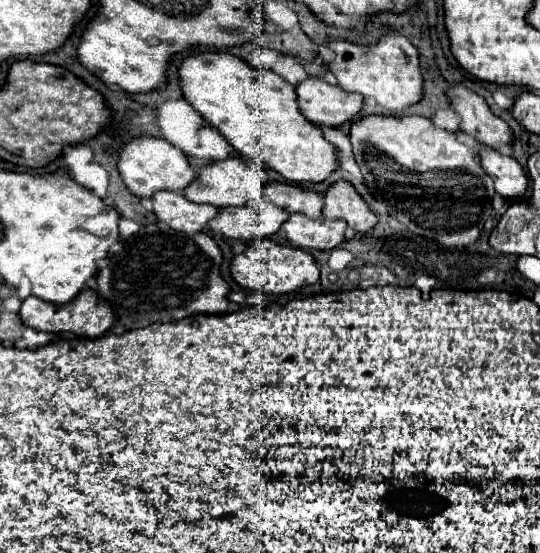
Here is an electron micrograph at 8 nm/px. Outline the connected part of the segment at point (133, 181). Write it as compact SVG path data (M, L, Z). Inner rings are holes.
M149 135L133 137L121 145L117 169L125 187L137 197L151 197L159 189L181 191L195 179L195 171L191 169L183 151L179 151L175 145L171 145L161 137L149 137Z

